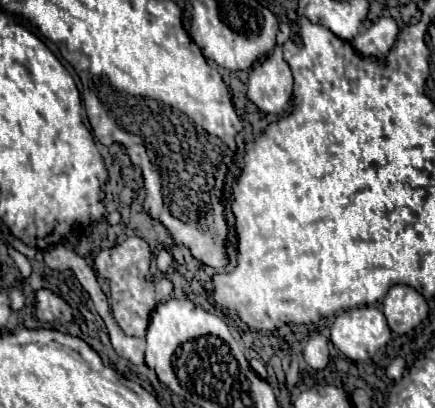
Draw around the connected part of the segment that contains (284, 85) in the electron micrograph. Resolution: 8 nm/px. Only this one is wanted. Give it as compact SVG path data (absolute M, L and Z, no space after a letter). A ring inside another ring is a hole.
M276 45L272 55L250 71L248 99L270 115L282 115L292 99L292 87L292 71L282 57L282 47Z

